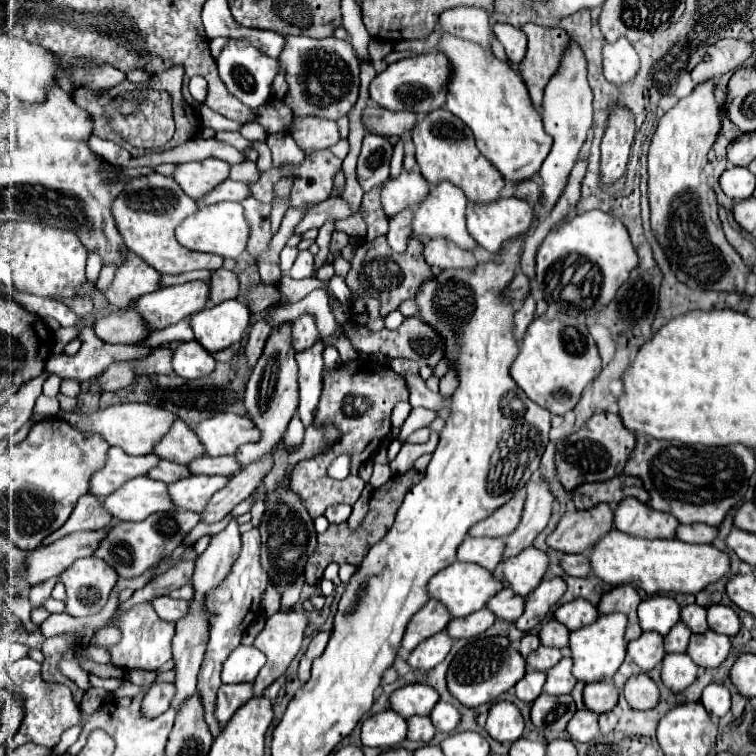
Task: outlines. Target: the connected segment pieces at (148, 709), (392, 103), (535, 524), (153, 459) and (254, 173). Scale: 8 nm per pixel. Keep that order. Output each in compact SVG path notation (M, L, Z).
M153 683L143 699L143 713L145 717L157 717L165 713L171 707L171 701L175 697L175 685L173 683Z
M423 53L415 57L399 59L397 63L391 63L383 73L379 73L369 87L371 99L377 101L381 107L391 111L413 111L413 113L431 113L435 109L441 109L445 105L445 87L451 79L453 67L451 61L445 59L443 53Z
M533 477L527 483L527 501L521 525L507 537L505 559L521 553L525 547L533 543L533 539L547 527L549 517L553 513L553 505L555 497L551 493L549 481L545 477Z
M121 447L109 449L109 461L103 469L99 469L91 477L91 493L97 497L107 497L129 479L147 475L161 461L159 455L143 455L143 457L129 457Z
M247 161L247 163L239 163L239 165L233 165L231 167L231 179L239 179L239 181L249 181L249 183L255 183L259 181L259 171L255 167L255 163Z

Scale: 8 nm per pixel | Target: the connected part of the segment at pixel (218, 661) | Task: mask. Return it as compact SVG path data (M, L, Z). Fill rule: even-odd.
M253 528L241 535L242 547L239 559L235 561L231 573L227 575L227 579L213 591L209 591L207 595L207 607L209 607L209 621L211 621L211 641L207 645L205 651L205 659L199 671L199 683L197 683L197 691L203 697L203 705L205 705L205 721L209 725L209 731L213 733L213 737L217 737L223 727L221 723L215 719L215 699L217 699L217 689L221 685L221 667L225 663L225 659L229 657L229 653L241 643L241 637L245 633L245 629L249 627L249 623L255 619L253 615L253 607L257 607L259 611L259 603L261 603L261 595L265 593L267 587L267 571L261 565L261 539L259 539L259 530Z

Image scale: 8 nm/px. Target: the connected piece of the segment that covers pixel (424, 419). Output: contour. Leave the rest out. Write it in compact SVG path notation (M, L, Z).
M417 407L417 409L411 409L411 415L407 417L405 425L401 427L401 433L399 433L399 441L405 443L407 437L421 429L421 427L429 427L437 417L437 411L429 411L429 409L423 409L423 407Z

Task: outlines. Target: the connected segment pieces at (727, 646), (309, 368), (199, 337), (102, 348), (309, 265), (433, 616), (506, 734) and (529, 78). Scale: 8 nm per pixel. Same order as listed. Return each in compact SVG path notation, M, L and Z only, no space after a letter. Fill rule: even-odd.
M705 631L701 635L691 635L687 655L705 669L719 667L731 651L731 639L715 631Z
M317 341L305 351L297 353L299 363L299 417L307 427L313 421L313 409L319 403L323 389L323 341Z
M223 301L207 307L189 317L189 325L195 333L195 341L201 343L209 353L227 349L235 341L239 343L249 327L251 311L239 301Z
M83 325L79 331L81 349L75 357L69 355L51 355L47 361L47 369L61 379L73 379L77 383L97 379L111 363L147 357L153 350L151 347L139 345L111 345L103 339L97 339L89 325Z
M299 251L299 255L297 255L289 275L293 279L305 279L305 277L311 277L313 273L315 273L315 269L313 269L313 255L311 255L311 251Z
M429 599L429 603L427 603L421 611L417 611L417 613L413 615L413 619L409 621L401 645L403 645L407 651L413 651L421 641L425 641L425 639L429 639L431 635L443 631L451 619L453 619L453 617L449 615L447 607L445 607L441 601Z
M509 701L495 703L489 709L489 715L487 715L487 721L485 721L485 731L491 739L495 739L499 743L517 741L523 733L521 711Z
M525 23L521 31L529 39L529 49L519 65L521 77L529 89L535 109L541 109L543 89L559 69L561 55L567 47L567 33L559 27L543 27L535 23Z

